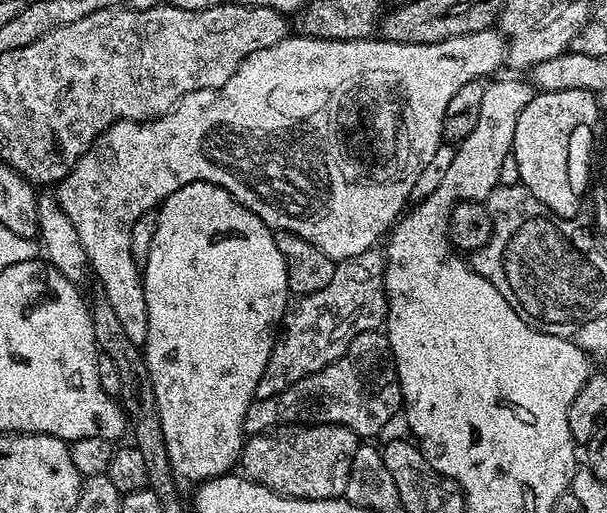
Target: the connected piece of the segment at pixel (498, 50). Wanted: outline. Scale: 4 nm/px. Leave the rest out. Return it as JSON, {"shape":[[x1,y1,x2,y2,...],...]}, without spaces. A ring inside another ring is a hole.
{"shape":[[492,28,473,32,465,36,457,36,449,40,441,40,437,44,401,44,400,42,385,42,362,38,361,40,321,40,320,38,305,38,288,36,273,48,261,48,253,52,225,80,225,84,216,90,198,90,189,92,167,114,146,122,115,122,98,140,87,149,76,162,74,168,58,183,57,197,59,206,73,220,73,228,77,228,77,236,81,236,81,248,85,248,90,271,99,277,101,293,109,300,113,312,117,315,122,330,129,335,129,340,140,344,146,343,149,332,149,308,145,308,145,288,141,267,134,263,130,255,130,229,134,221,147,210,154,210,177,188,185,188,185,184,194,182,212,182,225,188,245,208,249,208,272,230,288,230,321,248,325,256,336,260,352,258,361,252,372,249,375,241,382,239,391,227,399,221,408,205,413,184,417,184,417,176,421,176,421,168,433,160,433,152,444,145,443,121,449,108,449,100,453,100,453,92,461,88,461,84,478,82,494,75,500,65,504,65,507,57,507,43,498,29]]}

